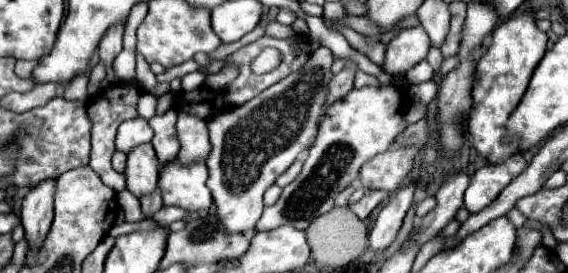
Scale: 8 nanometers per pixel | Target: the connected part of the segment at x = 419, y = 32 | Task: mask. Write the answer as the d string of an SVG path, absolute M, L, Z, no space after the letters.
M422 26L404 28L386 46L384 70L390 74L408 72L410 68L414 68L418 62L426 58L428 50L430 50L430 38Z

